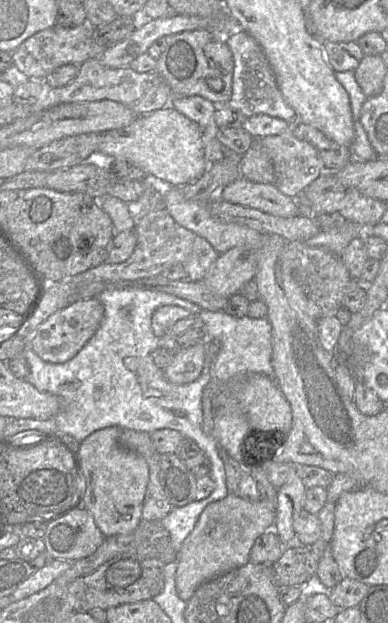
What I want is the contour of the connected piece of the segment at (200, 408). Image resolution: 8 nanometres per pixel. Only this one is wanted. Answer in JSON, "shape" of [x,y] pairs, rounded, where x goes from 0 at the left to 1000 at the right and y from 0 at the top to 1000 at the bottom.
{"shape":[[[358,457],[294,459],[250,478],[268,493],[268,509],[242,539],[196,571],[165,583],[116,581],[80,557],[67,557],[64,575],[77,589],[70,610],[95,626],[152,639],[155,660],[139,669],[147,695],[186,700],[206,711],[245,692],[299,684],[379,695],[443,689],[515,717],[544,743],[539,762],[554,774],[554,785],[523,803],[448,814],[415,835],[461,888],[523,819],[590,793],[577,740],[567,734],[570,717],[549,703],[562,703],[588,732],[611,740],[624,737],[619,721],[649,685],[603,637],[595,616],[652,600],[704,605],[701,525],[688,510],[608,510],[575,498],[521,498],[510,507],[526,518],[534,544],[562,549],[564,562],[541,591],[528,579],[528,589],[503,612],[448,616],[394,579],[410,543],[392,531],[389,510],[410,493],[459,491],[454,482],[464,478]]]}

